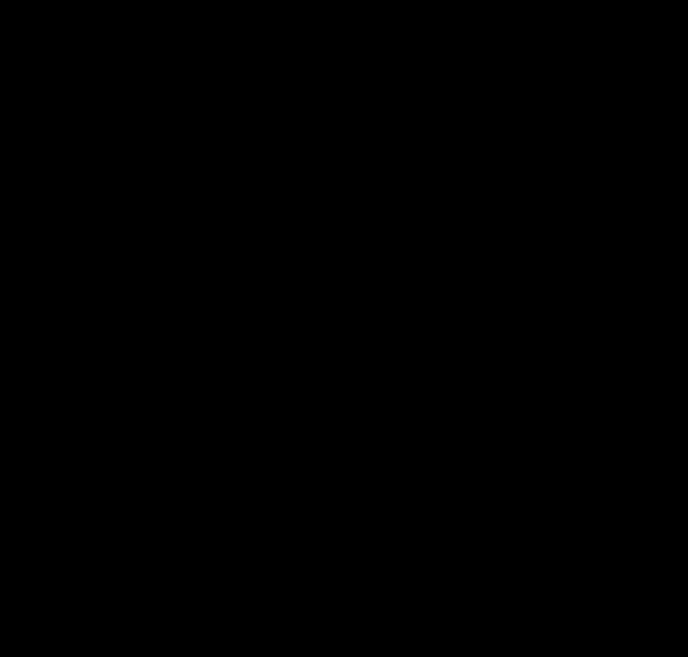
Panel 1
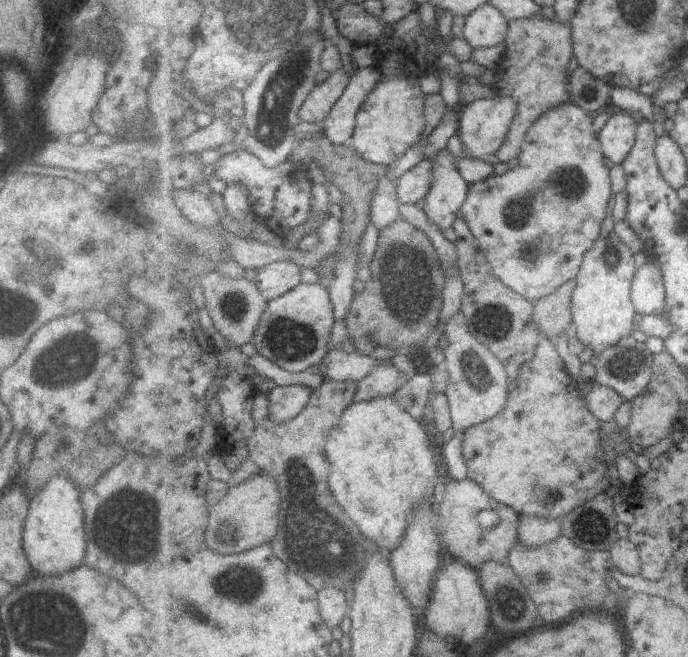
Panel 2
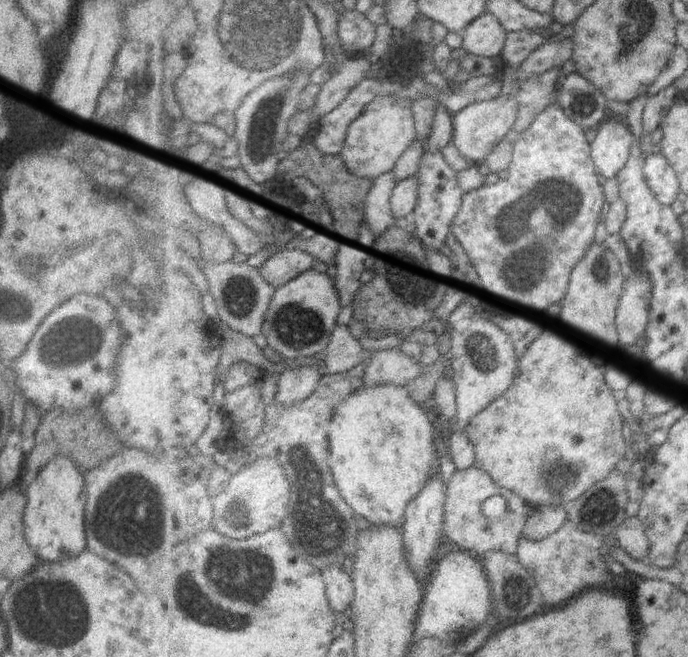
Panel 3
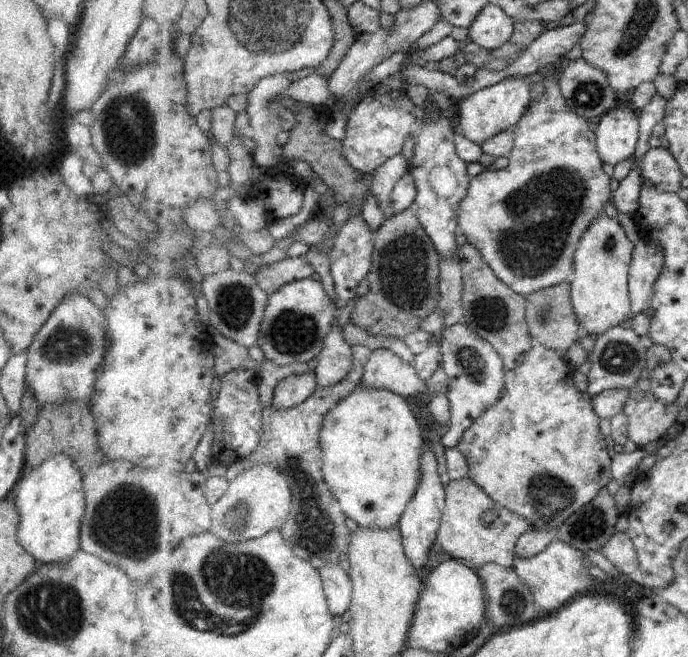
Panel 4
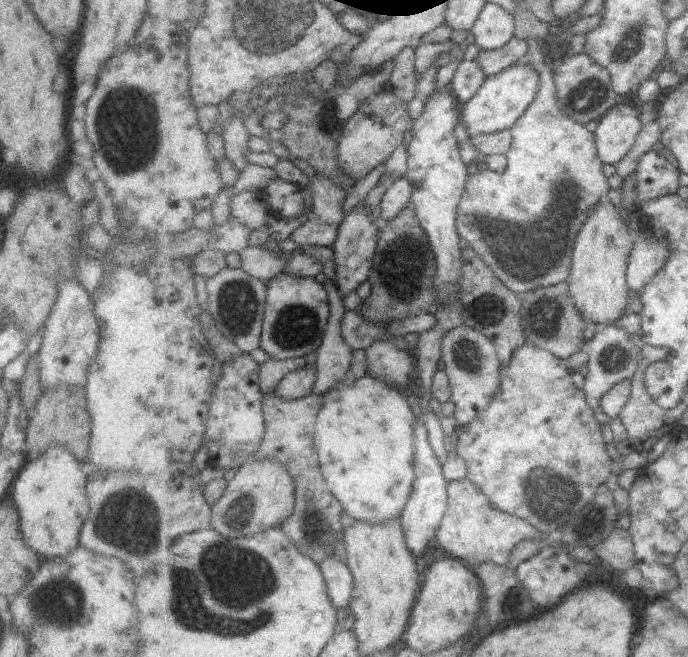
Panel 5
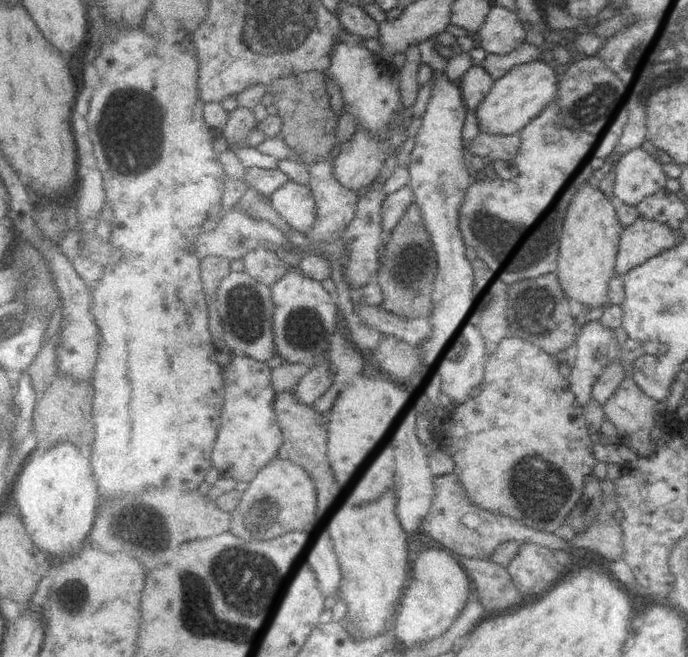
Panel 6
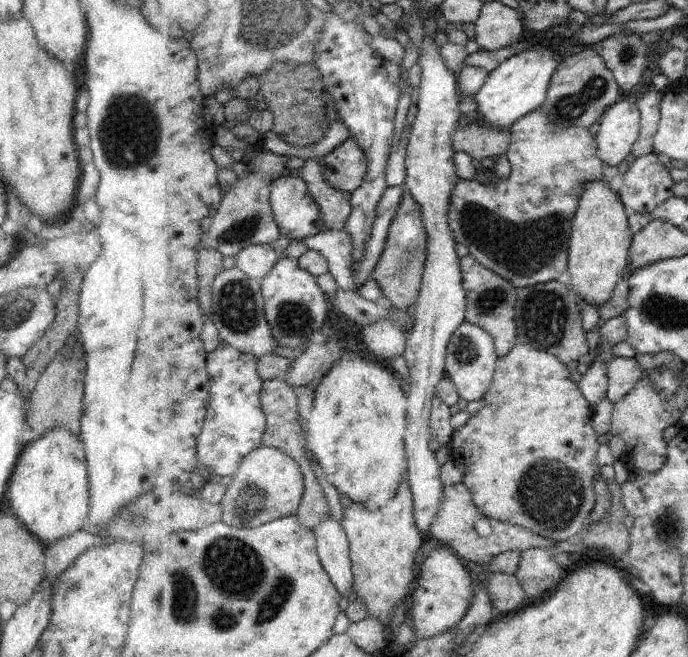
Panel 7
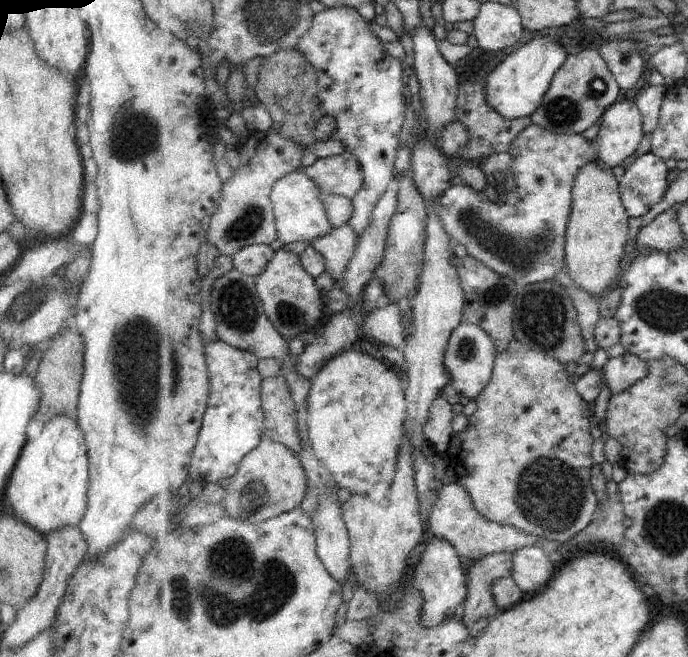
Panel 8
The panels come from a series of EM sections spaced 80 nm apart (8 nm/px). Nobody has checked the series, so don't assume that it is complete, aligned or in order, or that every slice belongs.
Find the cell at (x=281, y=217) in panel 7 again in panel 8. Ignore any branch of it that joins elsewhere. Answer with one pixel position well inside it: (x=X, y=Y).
(x=300, y=215)

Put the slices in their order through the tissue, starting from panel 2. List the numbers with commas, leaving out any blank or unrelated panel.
2, 3, 4, 5, 6, 7, 8

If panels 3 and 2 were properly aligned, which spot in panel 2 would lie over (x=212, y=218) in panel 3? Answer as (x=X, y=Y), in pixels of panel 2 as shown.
(x=206, y=230)

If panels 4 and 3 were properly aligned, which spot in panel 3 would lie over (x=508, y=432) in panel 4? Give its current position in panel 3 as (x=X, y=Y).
(x=516, y=415)

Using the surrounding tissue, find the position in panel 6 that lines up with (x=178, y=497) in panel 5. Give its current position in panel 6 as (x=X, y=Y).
(x=189, y=504)

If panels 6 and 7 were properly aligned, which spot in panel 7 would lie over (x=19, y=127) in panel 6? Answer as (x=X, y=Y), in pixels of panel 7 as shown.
(x=17, y=126)

